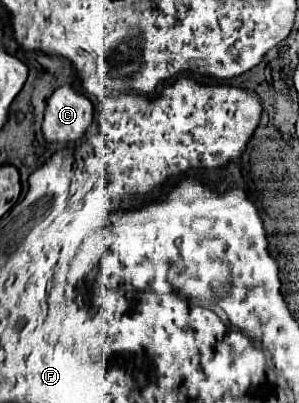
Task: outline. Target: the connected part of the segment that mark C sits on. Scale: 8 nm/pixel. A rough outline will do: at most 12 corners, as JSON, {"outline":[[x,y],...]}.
{"outline":[[64,85],[48,99],[42,133],[48,143],[75,143],[94,105]]}

